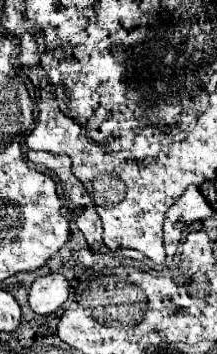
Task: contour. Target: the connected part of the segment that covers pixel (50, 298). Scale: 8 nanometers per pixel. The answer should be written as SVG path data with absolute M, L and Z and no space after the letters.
M48 274L38 278L30 292L28 292L28 304L36 314L52 314L68 300L68 282L62 274Z

